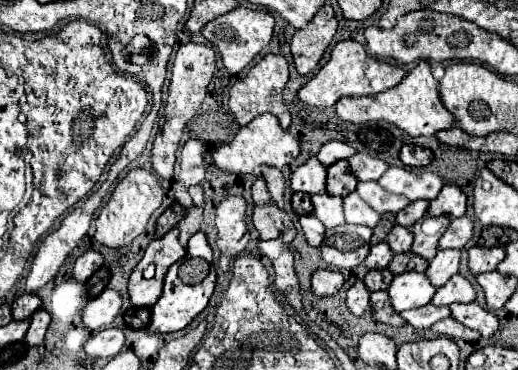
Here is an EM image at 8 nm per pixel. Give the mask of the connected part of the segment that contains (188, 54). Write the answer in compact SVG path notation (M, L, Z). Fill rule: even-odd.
M184 43L180 45L176 59L174 59L174 67L172 67L172 81L168 87L168 101L166 101L166 109L164 109L164 125L160 129L160 133L154 139L154 147L152 147L152 165L154 171L162 177L162 179L170 179L172 177L172 169L176 163L176 149L180 145L182 133L186 123L196 115L196 111L200 109L204 95L206 95L206 87L214 75L216 69L216 57L214 57L214 49L208 45L200 45L200 43Z

